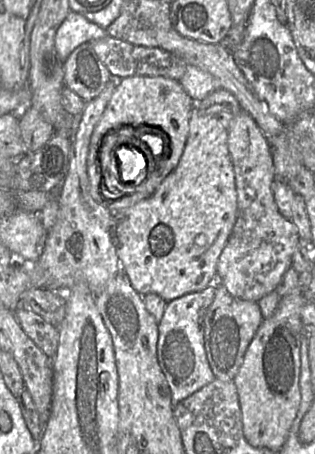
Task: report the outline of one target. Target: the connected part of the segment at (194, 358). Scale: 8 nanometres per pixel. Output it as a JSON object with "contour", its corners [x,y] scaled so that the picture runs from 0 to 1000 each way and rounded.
{"contour":[[[689,619],[641,641],[597,645],[530,665],[502,714],[502,800],[543,861],[549,903],[568,885],[686,835],[648,764],[648,700],[679,661],[686,623]]]}

